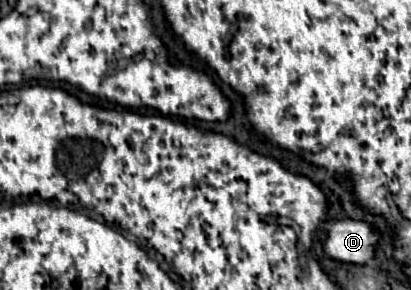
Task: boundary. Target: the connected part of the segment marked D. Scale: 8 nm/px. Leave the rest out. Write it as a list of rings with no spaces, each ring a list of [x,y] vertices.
[[[342,219],[330,225],[322,251],[328,259],[340,263],[366,263],[374,257],[376,241],[378,233],[368,223]]]

